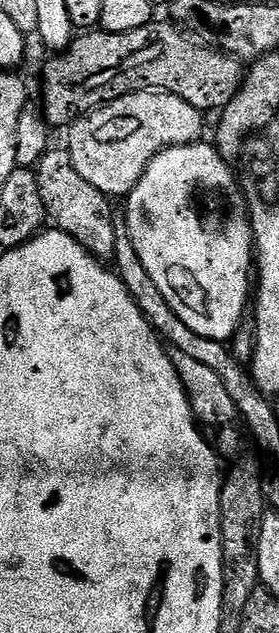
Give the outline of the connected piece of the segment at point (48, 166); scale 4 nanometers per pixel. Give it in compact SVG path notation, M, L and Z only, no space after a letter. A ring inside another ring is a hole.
M51 148L36 167L40 196L49 218L57 229L70 234L88 253L99 260L110 260L116 248L116 215L111 199L100 188L92 188L76 170L70 159L69 149ZM107 258L107 259L106 259Z

